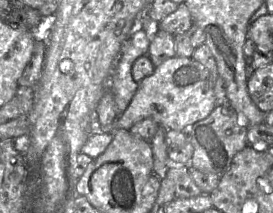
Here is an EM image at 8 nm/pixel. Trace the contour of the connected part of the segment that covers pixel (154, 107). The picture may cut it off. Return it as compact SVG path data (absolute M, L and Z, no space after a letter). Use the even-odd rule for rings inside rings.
M174 56L155 67L152 75L139 82L130 104L115 119L113 129L130 130L135 123L152 118L167 129L187 132L194 123L205 119L216 107L214 82L205 65L190 57Z

